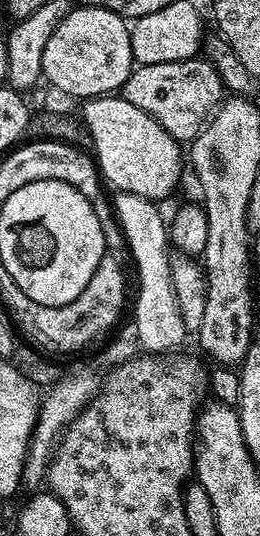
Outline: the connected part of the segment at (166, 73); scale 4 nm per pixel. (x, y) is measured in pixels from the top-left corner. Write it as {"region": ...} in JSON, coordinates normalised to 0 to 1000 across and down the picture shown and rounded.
{"region":[[[742,108],[700,116],[608,116],[512,125],[500,146],[485,146],[469,177],[500,198],[531,198],[638,250],[696,265],[735,265],[800,229],[819,209],[846,200],[869,179],[862,153],[838,131],[796,108]]]}

